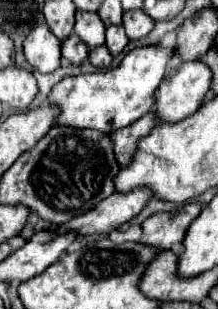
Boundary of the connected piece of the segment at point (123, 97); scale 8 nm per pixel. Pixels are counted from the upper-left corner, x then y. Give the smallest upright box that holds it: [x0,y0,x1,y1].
[48,45,174,133]

